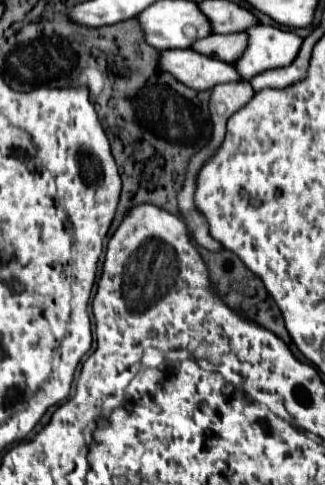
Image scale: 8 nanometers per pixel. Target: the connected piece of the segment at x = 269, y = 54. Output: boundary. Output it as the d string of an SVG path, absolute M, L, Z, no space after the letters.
M255 24L249 26L245 34L249 38L247 48L233 64L241 80L249 80L255 72L263 72L265 68L281 68L293 62L293 56L297 56L297 48L301 46L301 38L297 34L275 26Z

